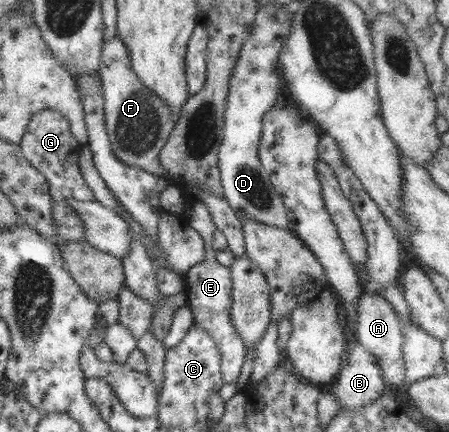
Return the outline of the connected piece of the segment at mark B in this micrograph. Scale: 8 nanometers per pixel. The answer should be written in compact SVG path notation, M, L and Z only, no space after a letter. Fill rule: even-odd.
M355 342L349 354L349 363L332 382L332 395L341 409L359 409L373 403L386 390L379 360L365 347Z

